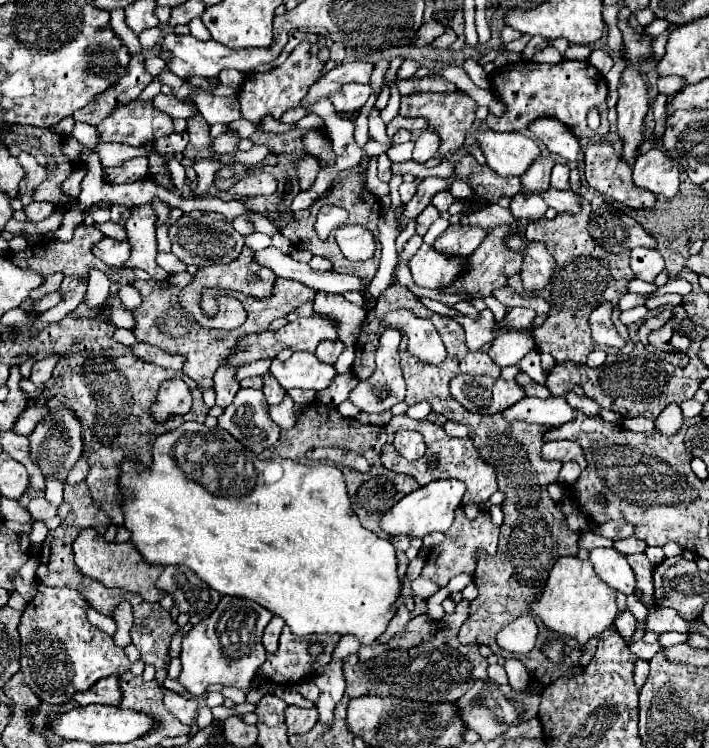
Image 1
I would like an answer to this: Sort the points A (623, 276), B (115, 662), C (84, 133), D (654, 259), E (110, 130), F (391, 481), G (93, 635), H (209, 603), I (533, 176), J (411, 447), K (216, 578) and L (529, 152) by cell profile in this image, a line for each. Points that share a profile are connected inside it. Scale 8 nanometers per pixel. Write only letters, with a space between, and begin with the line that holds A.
A
B G
C
D
E
F
H
I
J
K
L

